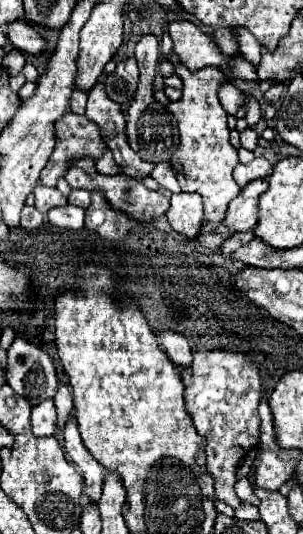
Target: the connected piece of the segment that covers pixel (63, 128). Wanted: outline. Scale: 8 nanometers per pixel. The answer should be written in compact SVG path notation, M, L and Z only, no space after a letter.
M66 112L56 124L56 148L42 170L40 182L46 186L56 186L56 180L64 176L68 162L72 158L96 156L108 150L98 124L90 122L86 116Z

